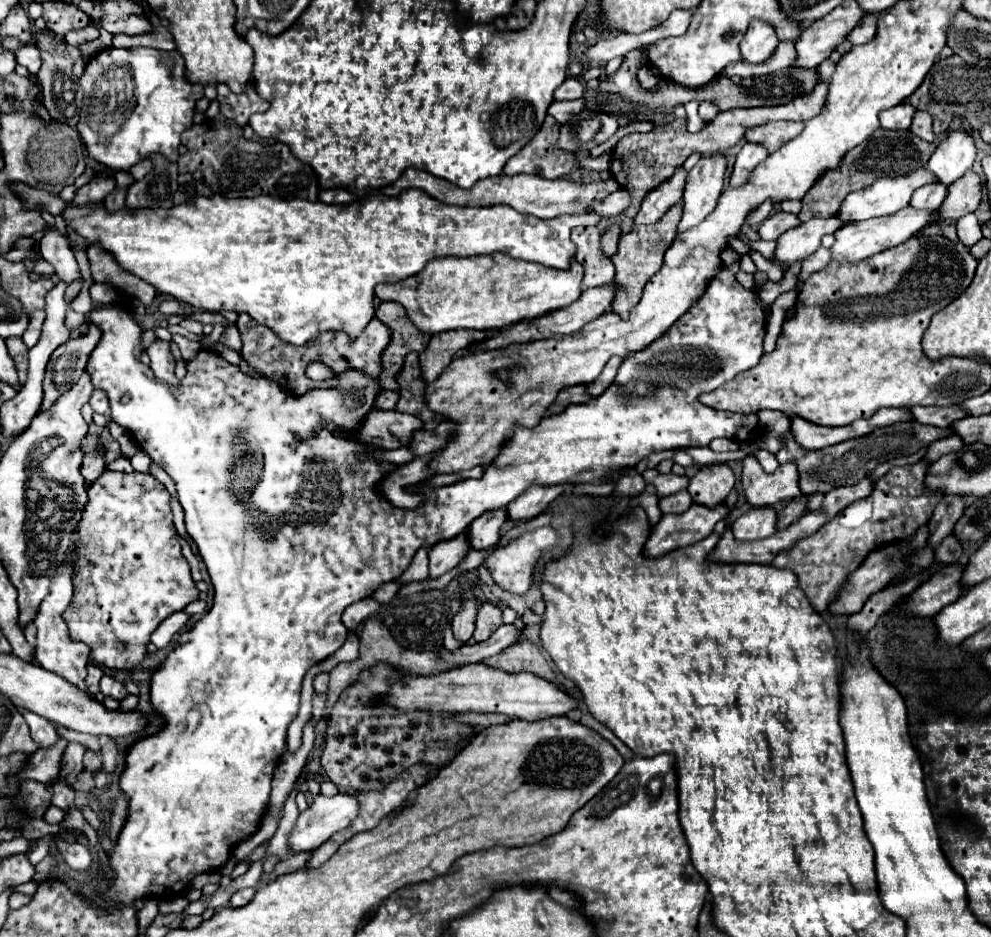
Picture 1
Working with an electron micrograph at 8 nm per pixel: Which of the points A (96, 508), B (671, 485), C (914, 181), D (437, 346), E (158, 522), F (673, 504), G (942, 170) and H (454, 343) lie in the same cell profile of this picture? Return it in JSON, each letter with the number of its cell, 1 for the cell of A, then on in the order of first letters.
{"A":1,"B":2,"C":3,"D":4,"E":1,"F":5,"G":6,"H":4}

